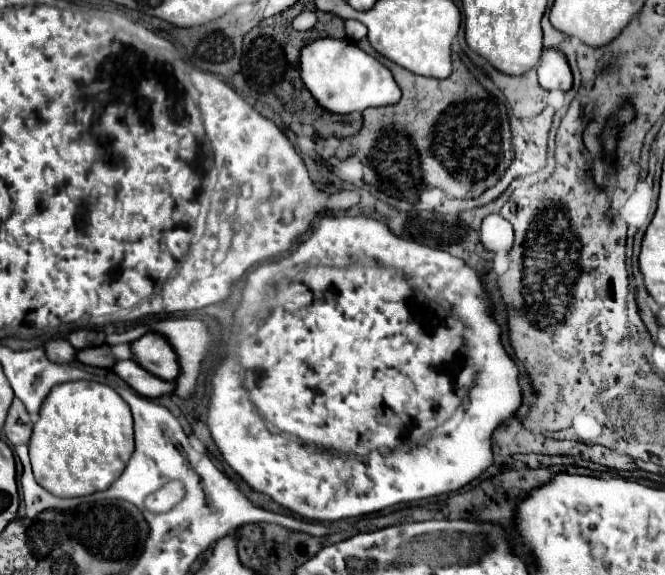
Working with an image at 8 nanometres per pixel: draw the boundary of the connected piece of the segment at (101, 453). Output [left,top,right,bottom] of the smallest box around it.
[29,380,133,498]

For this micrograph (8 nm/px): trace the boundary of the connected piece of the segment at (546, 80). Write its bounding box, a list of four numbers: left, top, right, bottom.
[539,50,573,92]

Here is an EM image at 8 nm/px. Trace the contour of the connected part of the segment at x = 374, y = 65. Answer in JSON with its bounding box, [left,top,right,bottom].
[301,38,401,114]

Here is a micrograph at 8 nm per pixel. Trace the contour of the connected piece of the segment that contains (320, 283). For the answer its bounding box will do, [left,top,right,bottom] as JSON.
[207,216,521,522]

